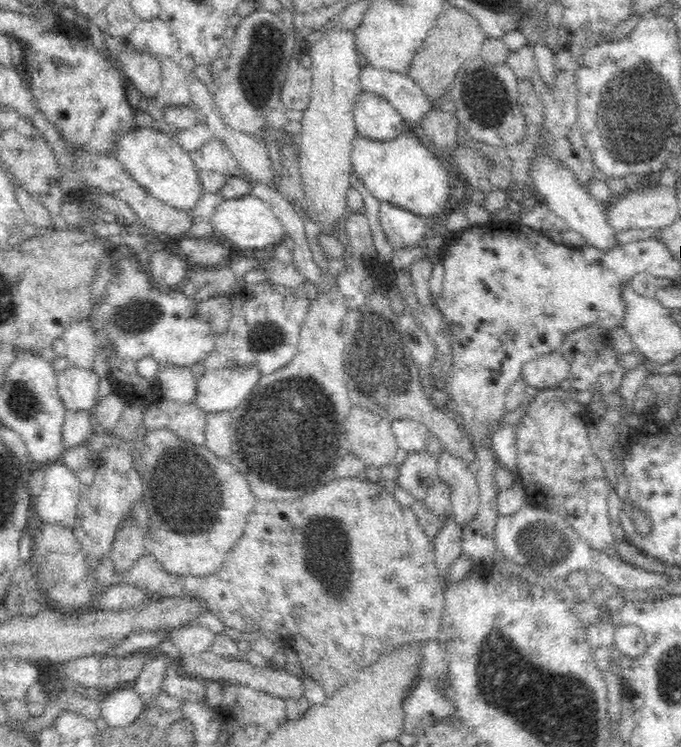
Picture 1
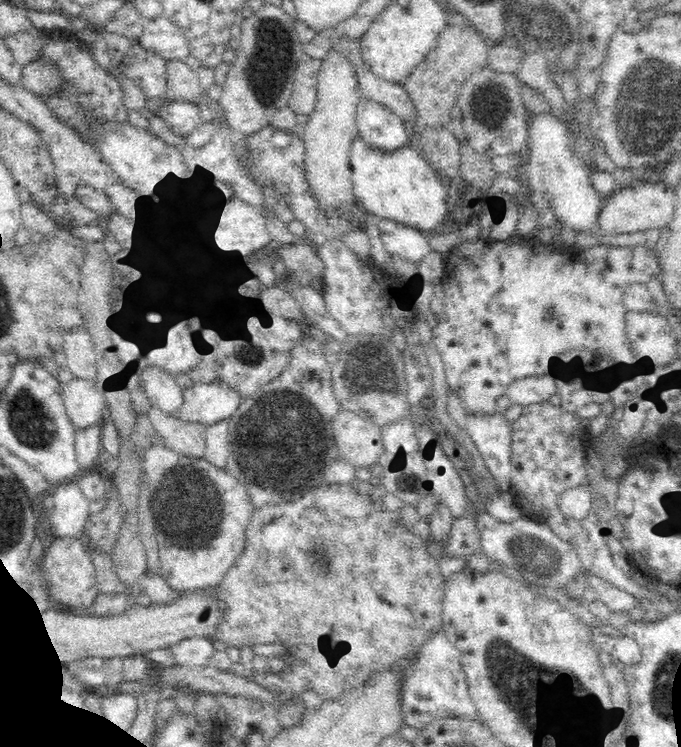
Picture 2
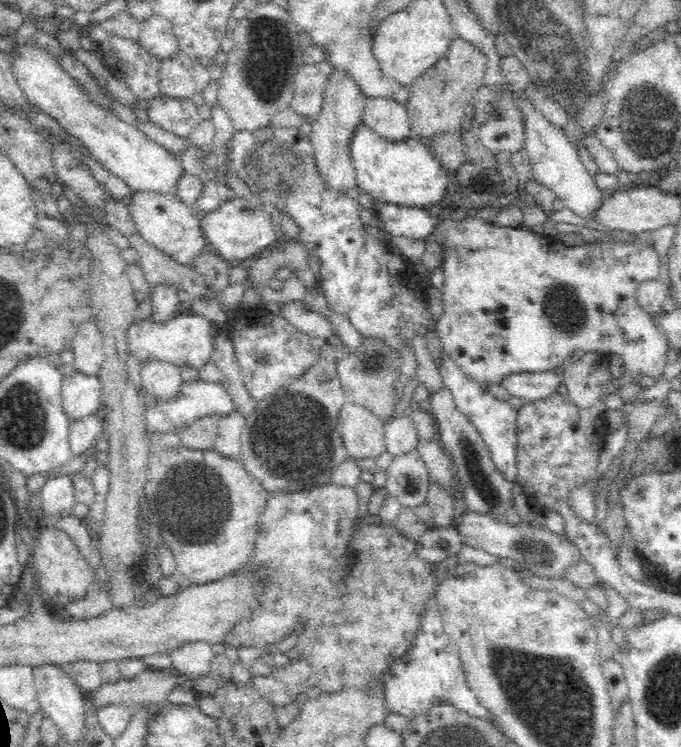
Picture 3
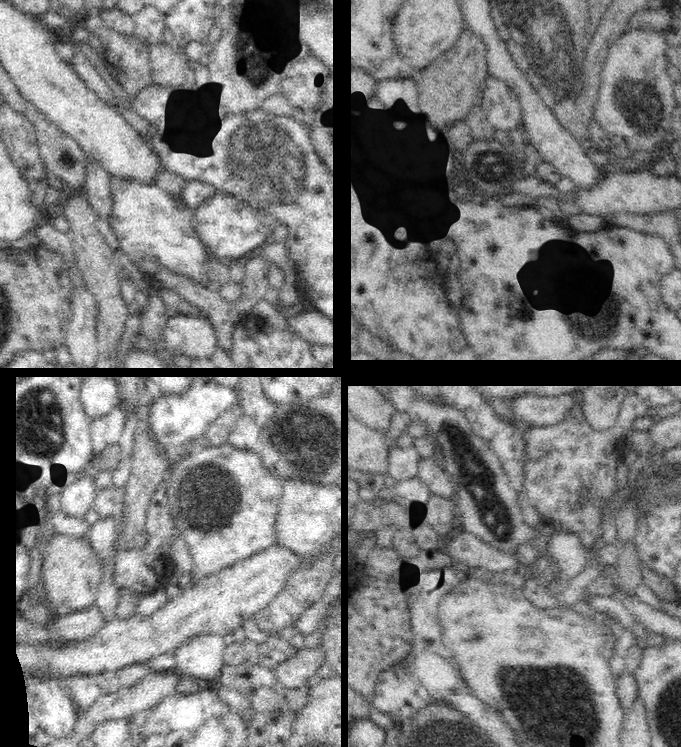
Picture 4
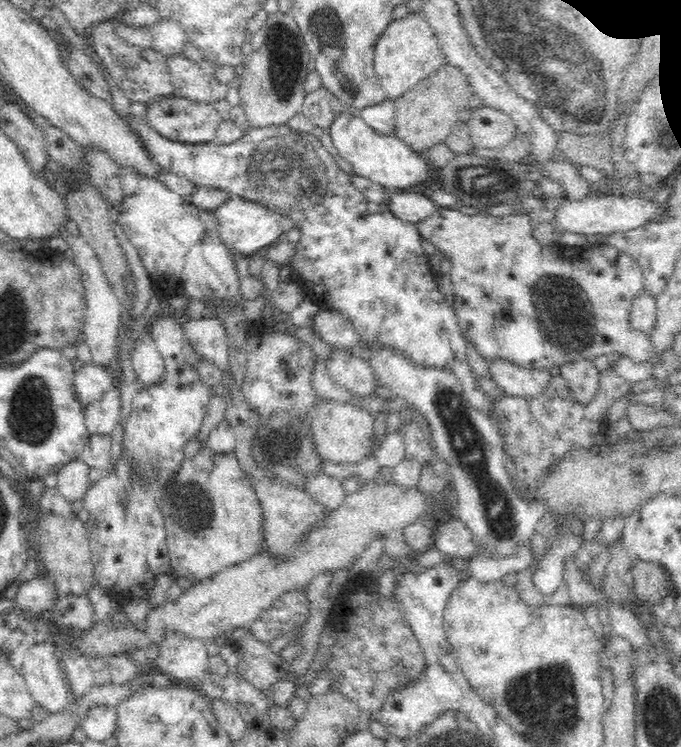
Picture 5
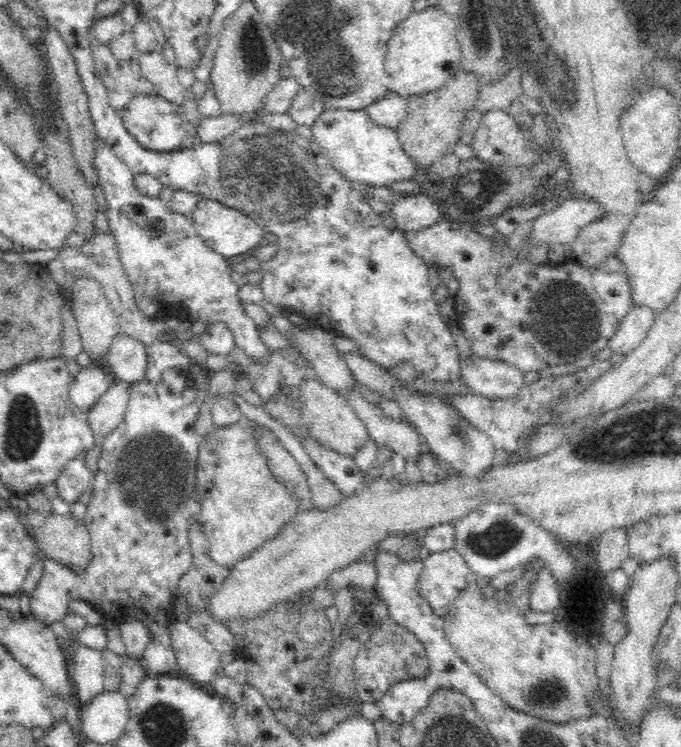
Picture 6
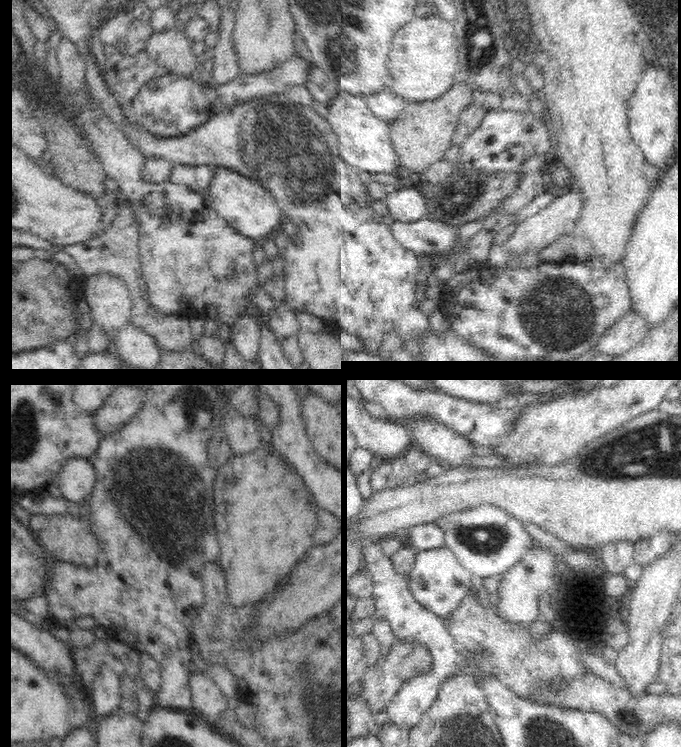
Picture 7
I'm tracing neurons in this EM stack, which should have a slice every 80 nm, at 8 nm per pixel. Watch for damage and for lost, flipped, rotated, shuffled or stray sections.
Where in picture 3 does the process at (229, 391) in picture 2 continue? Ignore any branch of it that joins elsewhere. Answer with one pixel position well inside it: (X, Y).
(200, 399)

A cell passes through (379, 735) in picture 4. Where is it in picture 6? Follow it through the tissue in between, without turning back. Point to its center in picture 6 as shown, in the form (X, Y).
(347, 746)

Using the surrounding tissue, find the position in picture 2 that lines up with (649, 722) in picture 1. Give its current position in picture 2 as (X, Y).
(647, 730)

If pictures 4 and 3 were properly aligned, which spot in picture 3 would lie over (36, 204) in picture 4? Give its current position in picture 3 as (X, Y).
(45, 208)

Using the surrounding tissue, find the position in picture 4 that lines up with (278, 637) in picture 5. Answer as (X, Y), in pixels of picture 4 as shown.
(294, 622)

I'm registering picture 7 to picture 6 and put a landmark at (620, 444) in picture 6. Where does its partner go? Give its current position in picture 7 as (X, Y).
(618, 462)

